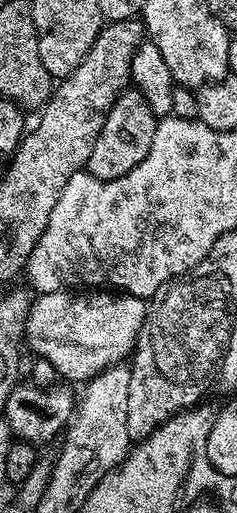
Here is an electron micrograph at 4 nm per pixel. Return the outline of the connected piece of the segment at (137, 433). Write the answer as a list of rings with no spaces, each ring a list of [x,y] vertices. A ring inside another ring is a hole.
[[[145,318],[140,335],[137,336],[137,348],[129,361],[131,376],[127,385],[127,431],[130,440],[135,443],[149,437],[169,417],[194,408],[205,391],[212,386],[216,376],[216,373],[209,369],[209,373],[205,373],[205,377],[197,377],[197,381],[173,381],[173,377],[165,377],[165,373],[161,373],[161,365],[157,365],[153,341],[161,341],[161,337],[157,337],[157,329],[153,329],[153,325],[149,325]]]

